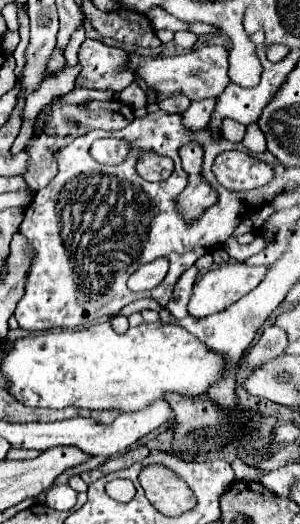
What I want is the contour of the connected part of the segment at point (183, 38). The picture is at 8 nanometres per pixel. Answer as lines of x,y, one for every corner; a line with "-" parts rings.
180,30
180,32
176,32
176,36
174,36
176,46
180,46
180,48
184,48
184,50
190,50
190,48
196,44
196,40
198,40
198,36
196,36
194,32
188,32
188,30

